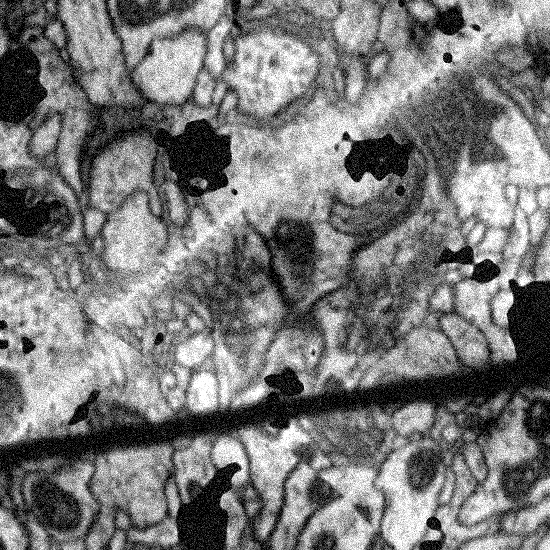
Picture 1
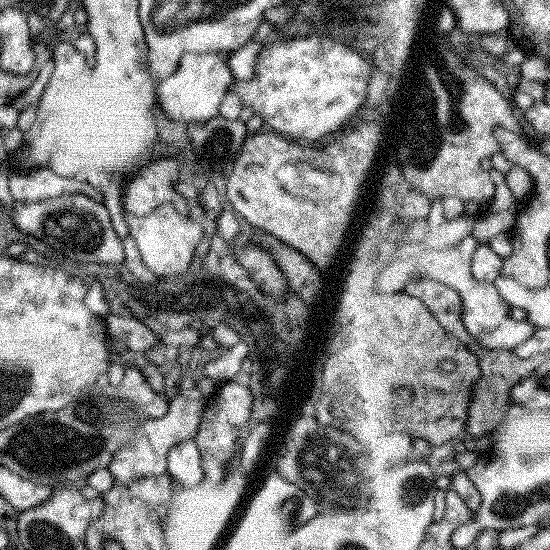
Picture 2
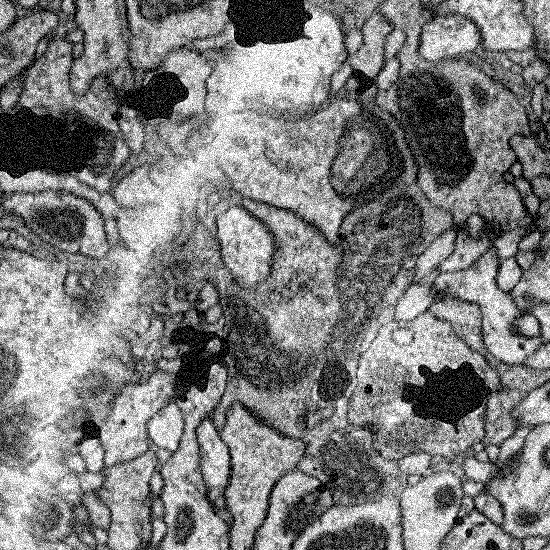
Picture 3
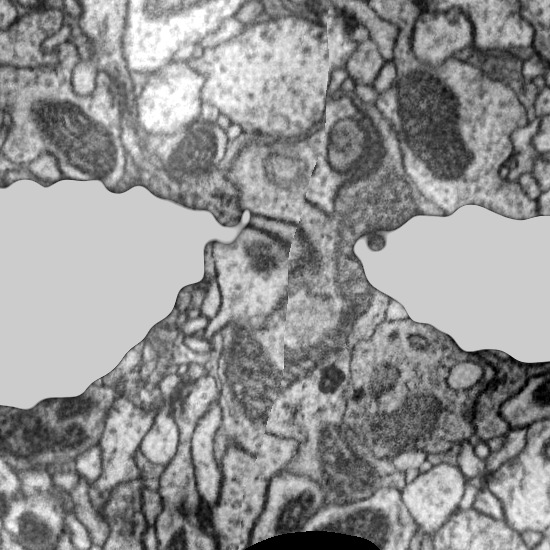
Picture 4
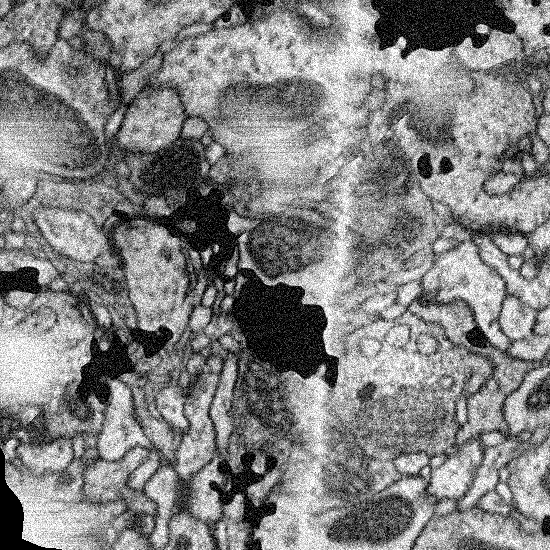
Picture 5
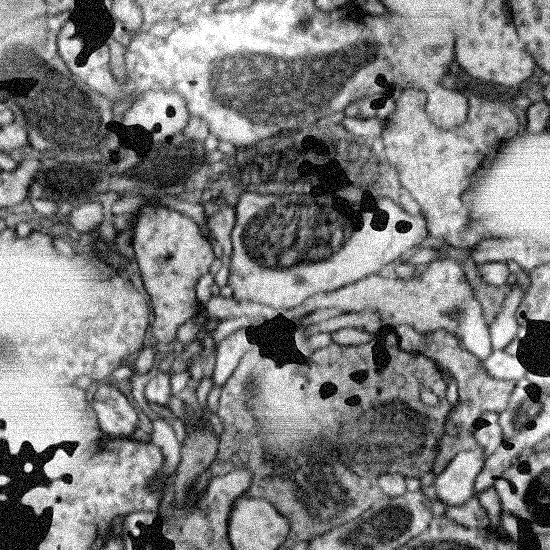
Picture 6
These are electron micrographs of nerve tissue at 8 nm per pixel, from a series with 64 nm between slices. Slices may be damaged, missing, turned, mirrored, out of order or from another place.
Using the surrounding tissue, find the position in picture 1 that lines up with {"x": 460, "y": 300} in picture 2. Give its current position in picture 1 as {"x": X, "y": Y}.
{"x": 484, "y": 342}

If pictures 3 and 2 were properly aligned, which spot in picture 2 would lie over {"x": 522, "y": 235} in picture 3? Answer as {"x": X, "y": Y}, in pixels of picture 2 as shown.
{"x": 499, "y": 223}

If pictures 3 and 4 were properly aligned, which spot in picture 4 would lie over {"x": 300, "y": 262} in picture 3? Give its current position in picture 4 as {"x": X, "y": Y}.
{"x": 299, "y": 257}

